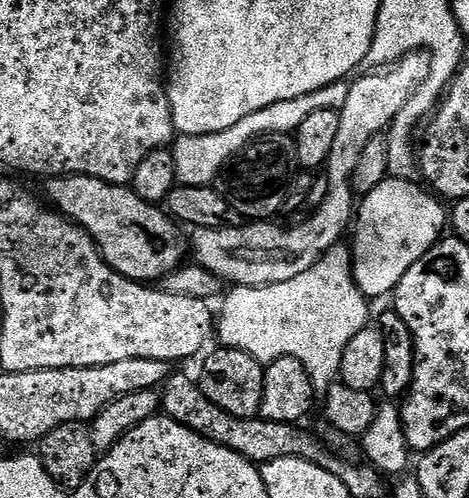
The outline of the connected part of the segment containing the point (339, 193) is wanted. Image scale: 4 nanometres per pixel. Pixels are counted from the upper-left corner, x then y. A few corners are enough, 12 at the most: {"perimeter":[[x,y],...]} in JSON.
{"perimeter":[[412,52],[349,84],[323,169],[327,198],[294,228],[192,229],[226,285],[291,282],[354,223],[353,175],[431,72]]}

